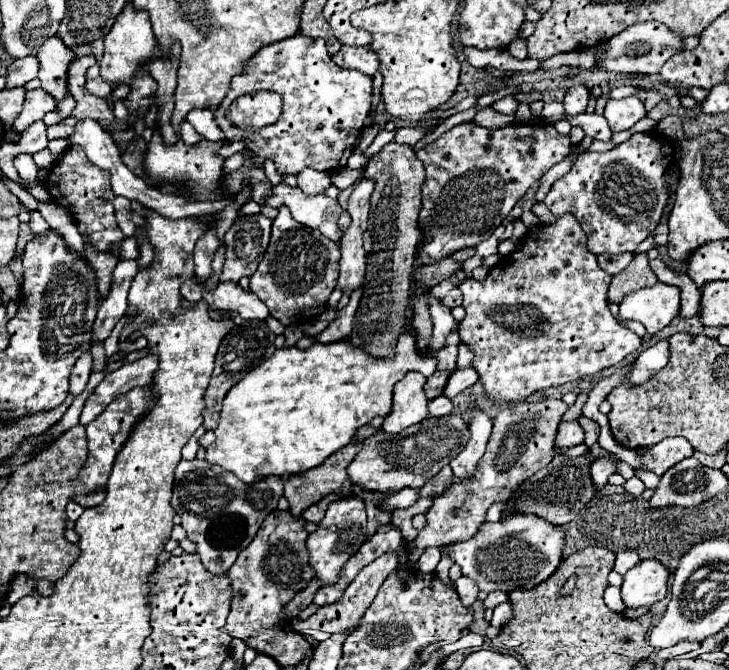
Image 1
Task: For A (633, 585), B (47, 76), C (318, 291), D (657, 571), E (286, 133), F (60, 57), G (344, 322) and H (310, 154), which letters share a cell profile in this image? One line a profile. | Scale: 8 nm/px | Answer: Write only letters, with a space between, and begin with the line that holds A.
A D
B F
C
E H
G

